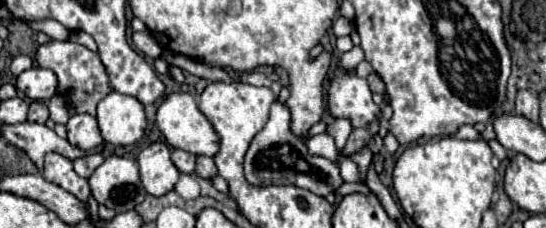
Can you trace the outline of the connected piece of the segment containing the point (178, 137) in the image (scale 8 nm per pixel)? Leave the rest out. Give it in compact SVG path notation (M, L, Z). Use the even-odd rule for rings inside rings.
M173 92L173 94L165 96L163 104L157 110L157 126L173 148L181 148L195 156L211 156L211 158L219 152L219 136L215 132L215 128L211 126L211 122L201 114L201 110L191 94Z

